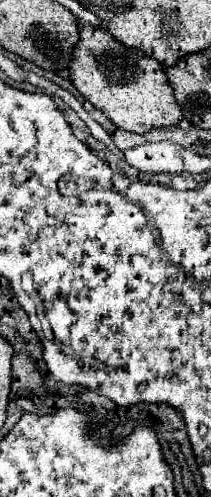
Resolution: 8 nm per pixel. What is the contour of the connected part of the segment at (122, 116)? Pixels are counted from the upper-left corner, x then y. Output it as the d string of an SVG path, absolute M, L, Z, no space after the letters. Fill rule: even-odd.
M79 26L79 42L71 52L69 74L73 86L121 130L143 134L153 128L175 126L181 120L181 108L167 84L163 66L141 50L127 48L103 28Z

